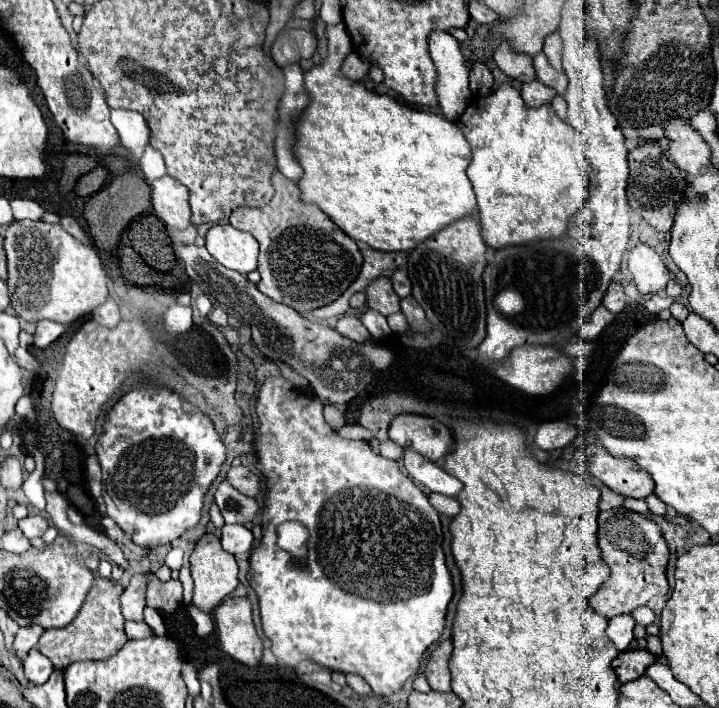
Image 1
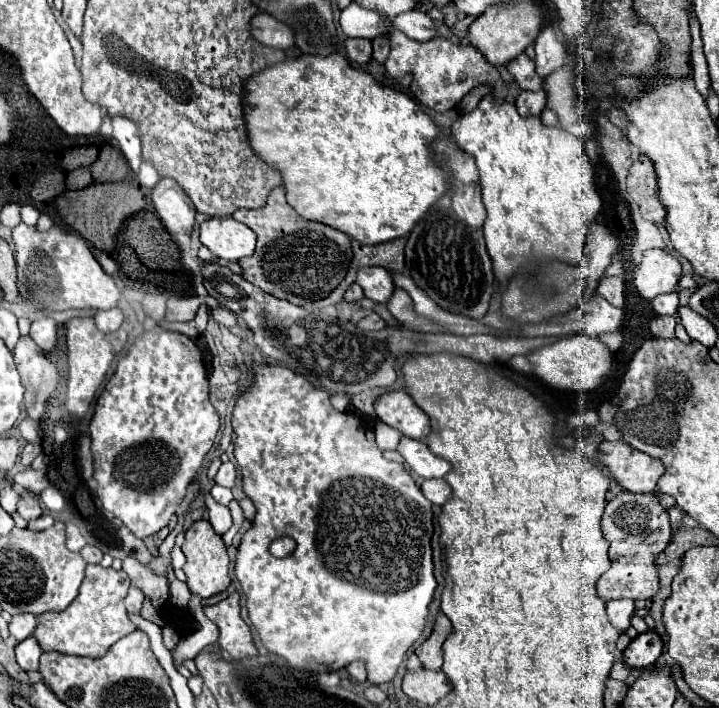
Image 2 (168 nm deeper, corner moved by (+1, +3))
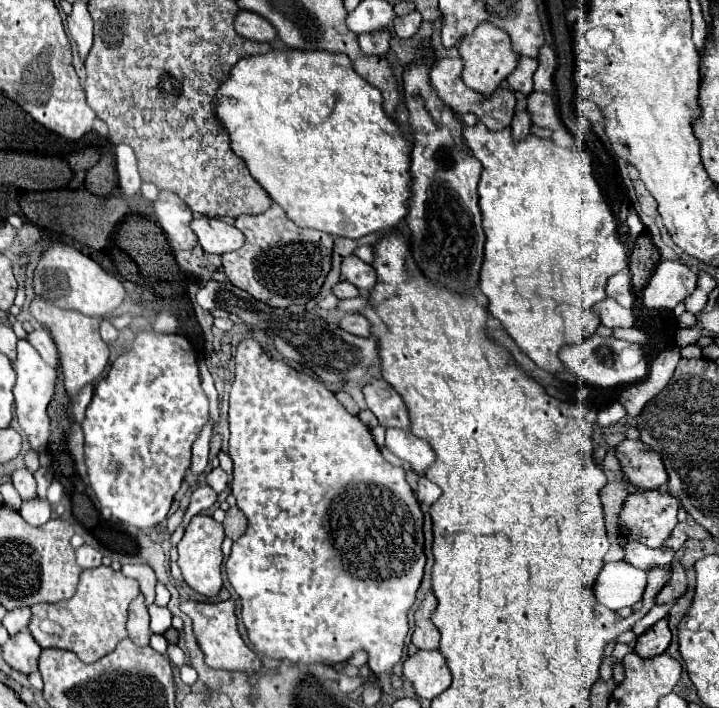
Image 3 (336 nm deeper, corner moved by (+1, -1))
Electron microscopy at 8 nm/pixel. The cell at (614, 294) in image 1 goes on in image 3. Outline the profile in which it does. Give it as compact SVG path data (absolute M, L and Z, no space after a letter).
M624 269L616 275L612 275L608 279L606 285L606 295L616 299L622 307L630 307L632 305L632 293L630 293L630 271Z

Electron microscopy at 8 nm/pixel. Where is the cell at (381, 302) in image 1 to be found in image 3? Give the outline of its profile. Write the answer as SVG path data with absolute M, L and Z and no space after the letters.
M352 255L352 257L346 257L342 263L342 279L356 285L364 295L368 295L376 285L376 271L372 265Z

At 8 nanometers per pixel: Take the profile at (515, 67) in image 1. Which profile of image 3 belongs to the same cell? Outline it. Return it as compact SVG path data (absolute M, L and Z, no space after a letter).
M520 57L518 61L518 67L514 69L514 73L508 75L508 83L514 91L520 91L524 95L530 95L532 93L532 75L538 67L538 61L536 59L530 59L530 57Z

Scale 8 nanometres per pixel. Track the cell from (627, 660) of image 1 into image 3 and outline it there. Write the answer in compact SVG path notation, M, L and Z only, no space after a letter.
M662 619L636 639L634 653L638 653L640 657L656 657L658 653L666 651L670 639L672 639L672 633L668 629L668 623Z

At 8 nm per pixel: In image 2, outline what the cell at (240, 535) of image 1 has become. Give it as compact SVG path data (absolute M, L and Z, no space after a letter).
M202 489L202 492L205 496L208 517L210 517L210 523L212 523L214 531L216 531L218 535L224 535L224 533L232 527L232 517L230 517L230 511L228 511L224 505L216 503L216 501L214 501L212 496L209 494L209 491Z

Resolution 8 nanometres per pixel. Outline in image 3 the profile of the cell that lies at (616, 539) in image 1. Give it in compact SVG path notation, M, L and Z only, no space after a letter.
M656 489L656 491L636 491L630 493L622 505L622 511L618 515L618 527L626 529L624 539L630 541L642 541L642 545L646 547L662 547L664 541L668 539L668 535L672 533L674 525L678 523L676 513L678 513L678 499L674 495L670 495L664 489Z

